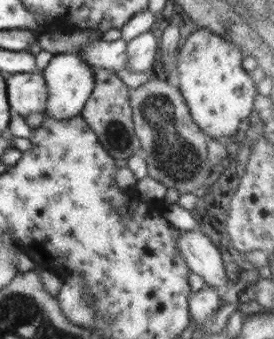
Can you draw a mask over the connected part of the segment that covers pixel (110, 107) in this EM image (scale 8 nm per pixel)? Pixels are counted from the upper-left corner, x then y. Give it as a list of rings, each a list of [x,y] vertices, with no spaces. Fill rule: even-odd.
[[[94,68],[94,73],[95,88],[83,108],[82,119],[93,129],[101,145],[114,159],[127,159],[135,153],[141,153],[140,141],[133,129],[130,87],[109,68]]]

